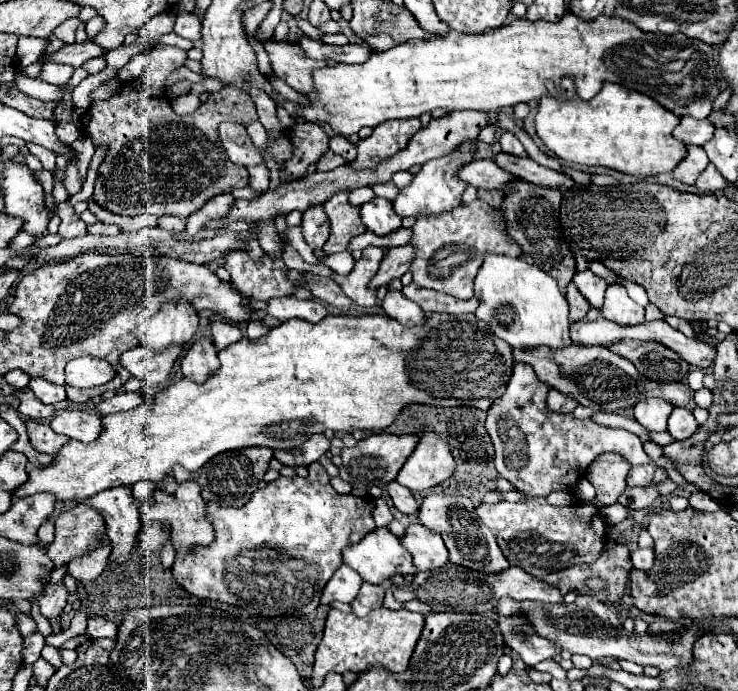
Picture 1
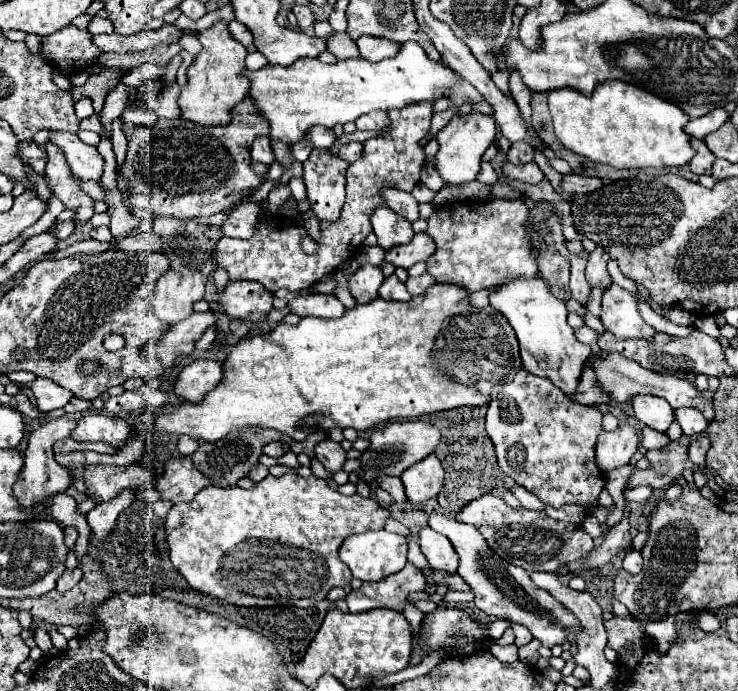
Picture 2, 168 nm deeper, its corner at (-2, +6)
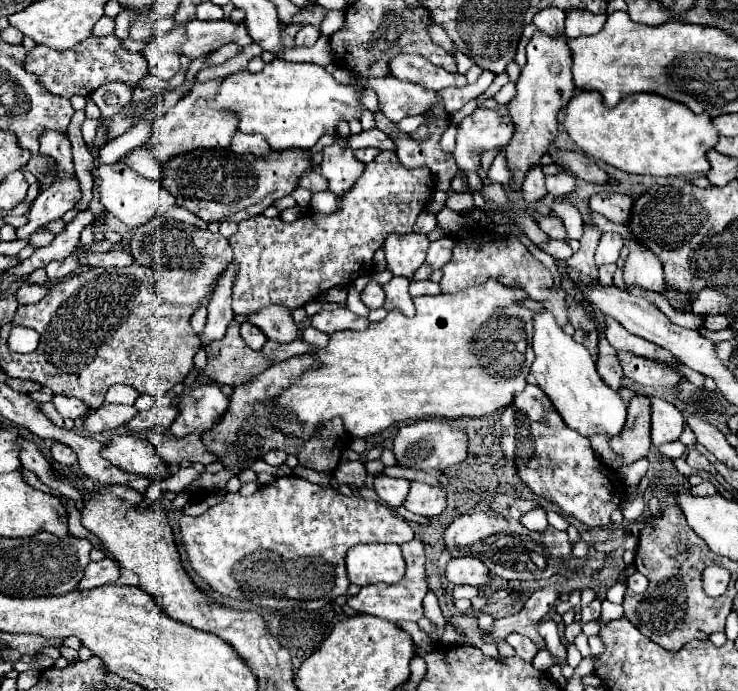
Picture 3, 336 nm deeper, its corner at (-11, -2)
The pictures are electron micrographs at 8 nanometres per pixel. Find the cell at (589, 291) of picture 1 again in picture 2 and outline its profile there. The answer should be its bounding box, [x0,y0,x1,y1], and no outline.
[587,247,613,287]

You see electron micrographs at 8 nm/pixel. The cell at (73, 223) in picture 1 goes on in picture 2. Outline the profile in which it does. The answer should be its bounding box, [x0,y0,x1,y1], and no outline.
[47,143,93,227]

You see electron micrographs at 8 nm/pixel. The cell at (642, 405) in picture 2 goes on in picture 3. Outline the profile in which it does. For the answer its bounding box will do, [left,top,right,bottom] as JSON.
[650,396,684,447]

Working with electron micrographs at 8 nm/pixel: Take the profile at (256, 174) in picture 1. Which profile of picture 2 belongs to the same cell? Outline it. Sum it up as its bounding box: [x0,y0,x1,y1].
[251,137,275,165]

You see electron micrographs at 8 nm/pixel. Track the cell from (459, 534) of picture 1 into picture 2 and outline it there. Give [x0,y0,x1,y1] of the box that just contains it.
[429,511,579,649]

